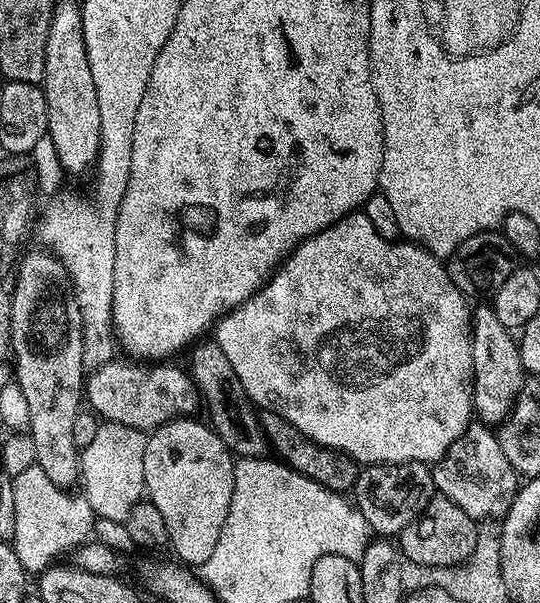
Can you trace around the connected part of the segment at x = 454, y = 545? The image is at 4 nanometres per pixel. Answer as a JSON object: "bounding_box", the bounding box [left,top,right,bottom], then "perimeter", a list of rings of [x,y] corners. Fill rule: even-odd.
{"bounding_box":[400,495,480,569],"perimeter":[[[435,495],[424,507],[420,514],[408,527],[404,527],[400,534],[401,554],[417,565],[426,565],[431,569],[451,569],[463,565],[476,551],[478,531],[480,525],[475,518],[468,515],[468,511],[456,507],[452,499]]]}

